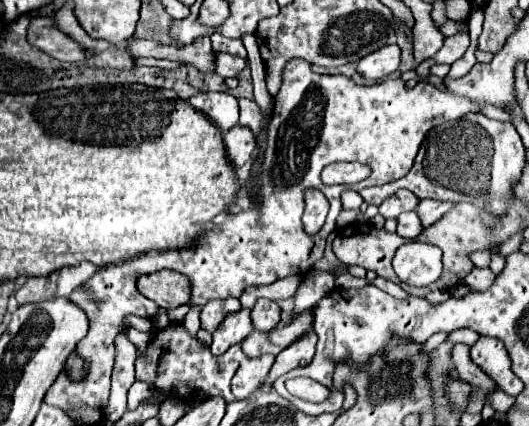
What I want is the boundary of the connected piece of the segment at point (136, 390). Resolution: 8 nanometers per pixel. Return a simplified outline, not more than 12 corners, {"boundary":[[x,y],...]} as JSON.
{"boundary":[[135,381],[128,391],[127,407],[136,409],[154,394],[154,389]]}

